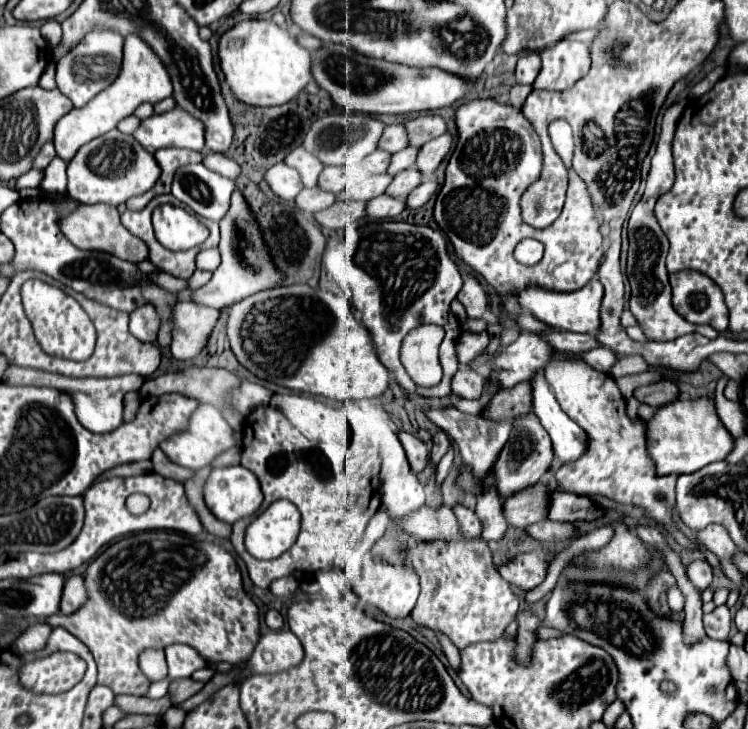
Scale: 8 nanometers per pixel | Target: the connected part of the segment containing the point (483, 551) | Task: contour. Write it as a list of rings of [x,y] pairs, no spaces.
[[[406,536],[402,546],[408,548],[408,560],[418,572],[422,586],[412,610],[416,624],[444,632],[456,648],[496,640],[504,634],[518,612],[518,598],[494,568],[486,542],[420,542]]]

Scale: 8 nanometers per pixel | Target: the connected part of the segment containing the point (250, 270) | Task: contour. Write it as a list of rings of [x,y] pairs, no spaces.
[[[234,190],[234,194],[232,194],[232,204],[230,204],[228,214],[220,220],[220,232],[222,232],[222,240],[220,240],[222,262],[216,268],[216,272],[212,274],[210,282],[192,292],[192,302],[220,310],[220,308],[240,302],[242,298],[252,296],[260,290],[274,288],[282,282],[282,274],[276,270],[276,266],[272,266],[268,248],[264,246],[262,234],[258,230],[258,224],[250,212],[246,200],[242,198],[242,194],[238,190]]]

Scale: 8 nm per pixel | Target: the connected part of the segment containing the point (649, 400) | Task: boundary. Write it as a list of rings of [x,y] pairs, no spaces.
[[[668,380],[654,382],[654,384],[648,384],[648,386],[634,390],[634,398],[642,404],[652,406],[652,408],[660,408],[660,406],[678,398],[678,386],[674,382],[668,382]]]

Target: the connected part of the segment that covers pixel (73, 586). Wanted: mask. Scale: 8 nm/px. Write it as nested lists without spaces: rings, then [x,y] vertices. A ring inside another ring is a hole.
[[[70,576],[64,582],[62,600],[60,600],[60,612],[72,614],[84,604],[84,576]]]

